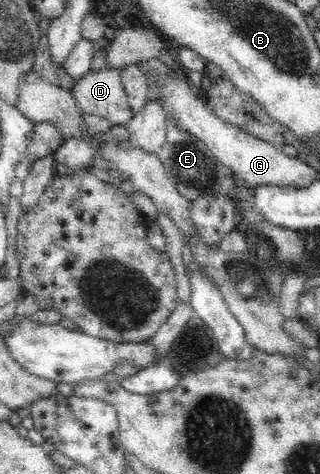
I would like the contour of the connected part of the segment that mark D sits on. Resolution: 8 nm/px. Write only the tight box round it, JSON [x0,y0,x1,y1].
[71,70,132,126]

